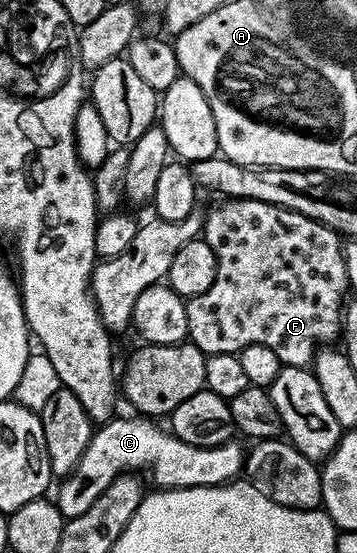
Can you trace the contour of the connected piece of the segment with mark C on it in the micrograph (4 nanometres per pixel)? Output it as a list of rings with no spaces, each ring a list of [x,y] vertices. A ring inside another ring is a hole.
[[[117,415],[104,422],[87,443],[87,451],[83,451],[79,463],[70,473],[64,474],[62,481],[65,482],[57,489],[55,504],[57,504],[59,511],[65,518],[72,519],[83,515],[83,511],[87,511],[87,507],[91,507],[95,503],[95,499],[99,499],[99,495],[103,495],[103,491],[107,491],[107,487],[111,487],[111,483],[116,477],[120,477],[121,474],[130,471],[141,471],[137,469],[149,469],[150,475],[153,476],[154,486],[162,489],[223,485],[227,481],[232,481],[242,476],[247,453],[244,448],[241,450],[237,446],[238,442],[236,440],[228,441],[226,445],[216,445],[215,447],[195,447],[191,443],[183,443],[183,439],[179,439],[168,428],[160,429],[157,426],[160,424],[156,420],[144,415],[132,416],[120,417],[120,415]]]

